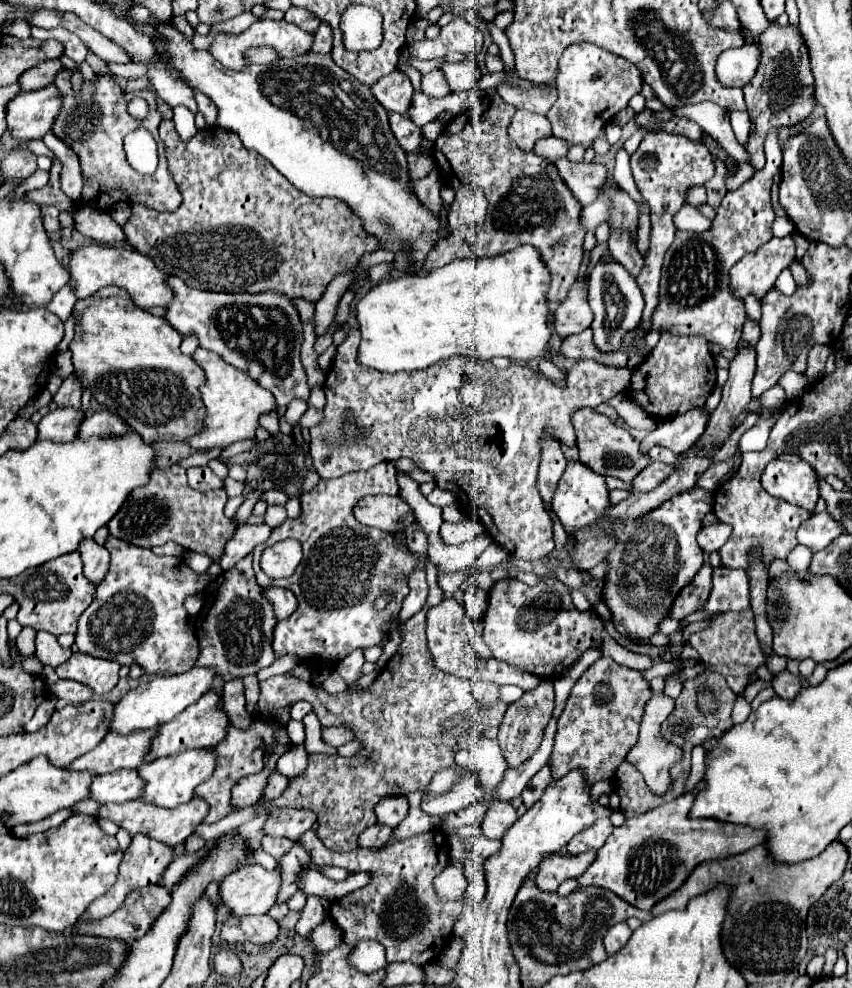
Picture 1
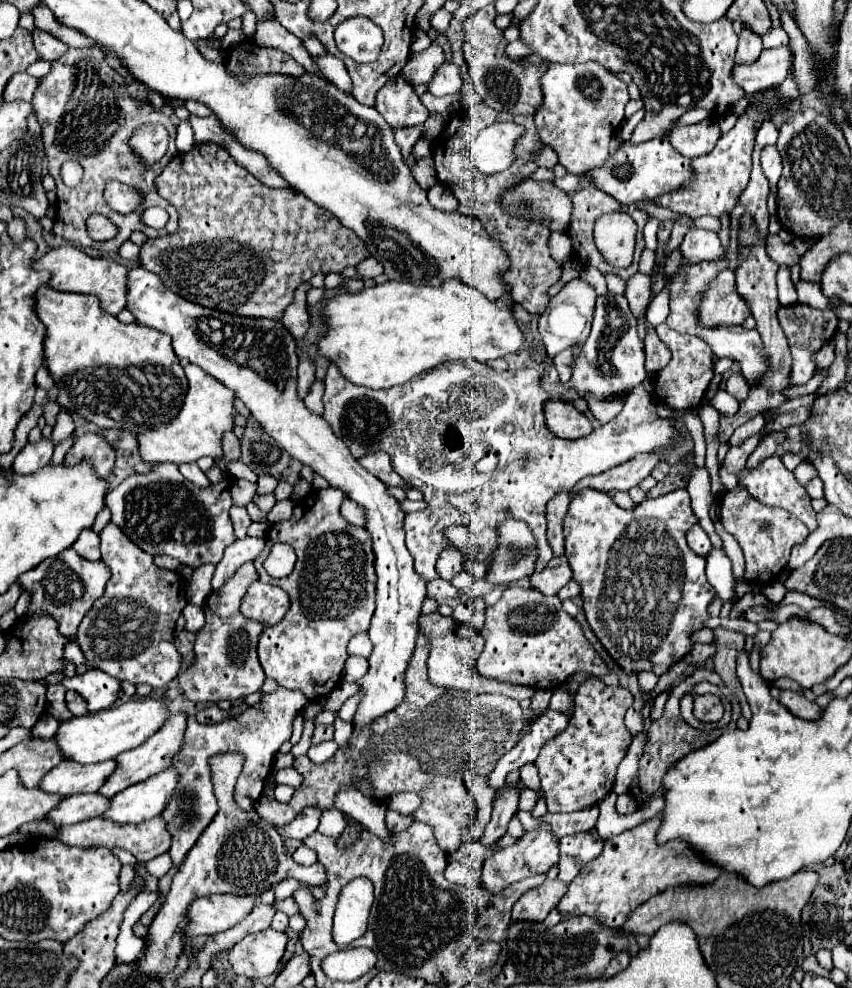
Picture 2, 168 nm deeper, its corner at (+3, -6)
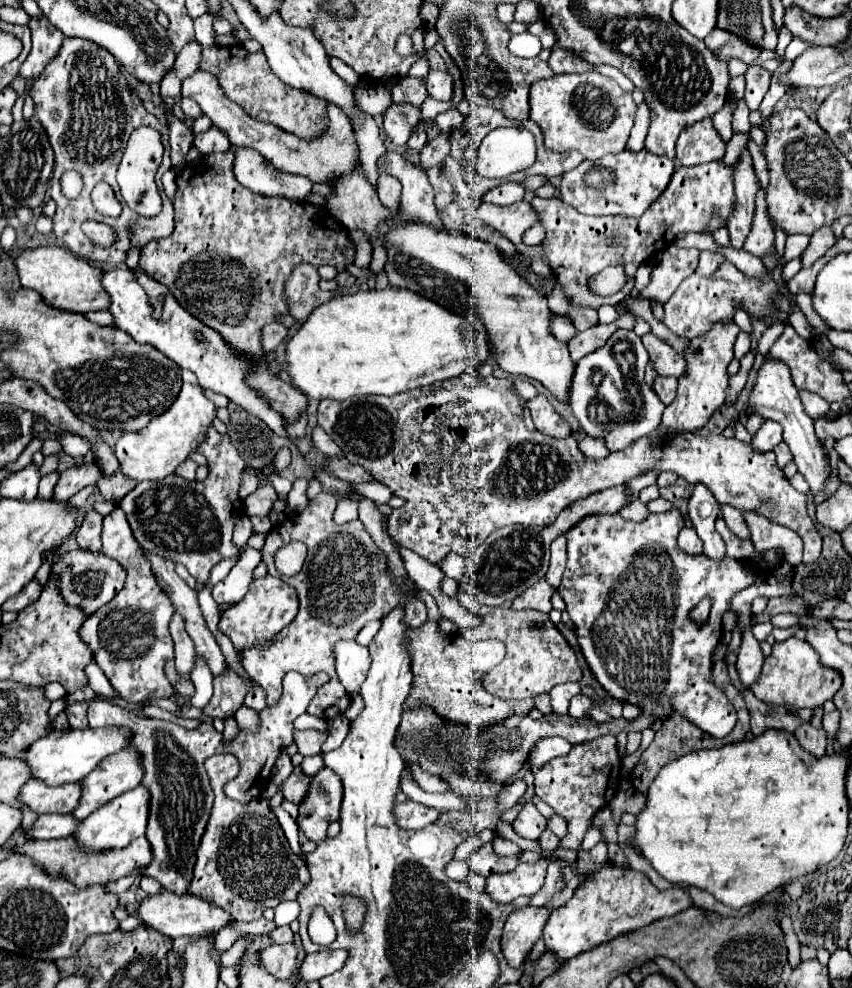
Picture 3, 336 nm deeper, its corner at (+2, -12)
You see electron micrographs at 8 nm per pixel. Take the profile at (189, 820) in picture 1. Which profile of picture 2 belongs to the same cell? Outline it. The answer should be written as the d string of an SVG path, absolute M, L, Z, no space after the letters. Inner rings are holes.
M91 818L89 822L79 822L73 826L59 828L57 838L63 844L79 846L79 848L97 848L97 846L105 846L109 850L123 848L123 850L129 850L131 854L135 854L141 862L147 862L169 850L169 832L165 830L165 822L161 822L161 818L151 818L147 822L133 824L133 826L113 826L113 822L105 822L105 818Z

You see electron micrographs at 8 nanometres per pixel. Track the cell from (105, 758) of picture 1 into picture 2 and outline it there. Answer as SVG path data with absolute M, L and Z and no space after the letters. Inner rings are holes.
M61 762L49 770L39 782L39 788L49 794L73 796L73 794L91 794L101 788L101 782L113 770L113 762L99 762L93 766L77 766L77 762Z

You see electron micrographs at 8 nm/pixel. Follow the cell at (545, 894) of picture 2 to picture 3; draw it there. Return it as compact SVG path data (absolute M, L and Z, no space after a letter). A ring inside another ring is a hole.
M516 908L504 926L502 934L502 952L512 968L520 968L524 964L526 952L532 950L534 942L542 936L542 928L550 916L550 908Z

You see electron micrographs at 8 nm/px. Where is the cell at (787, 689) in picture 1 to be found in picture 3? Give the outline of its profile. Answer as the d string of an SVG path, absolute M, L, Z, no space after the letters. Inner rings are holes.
M804 720L804 722L798 726L796 738L798 738L798 742L802 744L802 748L804 748L806 752L810 752L810 754L814 754L814 756L824 756L828 740L826 740L826 732L824 732L822 728L812 728L812 724Z

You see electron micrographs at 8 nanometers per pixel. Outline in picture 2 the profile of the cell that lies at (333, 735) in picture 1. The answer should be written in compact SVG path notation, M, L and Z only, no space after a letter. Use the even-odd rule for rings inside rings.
M315 724L313 736L311 736L311 744L319 744L319 742L325 742L325 740L333 740L333 732L335 732L335 728L333 728L333 726Z

